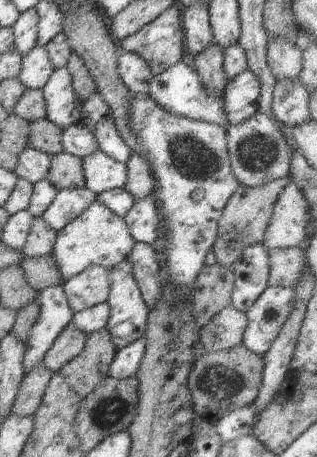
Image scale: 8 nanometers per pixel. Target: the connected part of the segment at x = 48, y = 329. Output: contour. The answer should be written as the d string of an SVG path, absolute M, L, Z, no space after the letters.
M62 285L44 288L37 301L40 306L39 316L31 327L29 340L24 345L25 374L41 364L45 353L53 346L63 328L72 322L75 313L69 306Z

